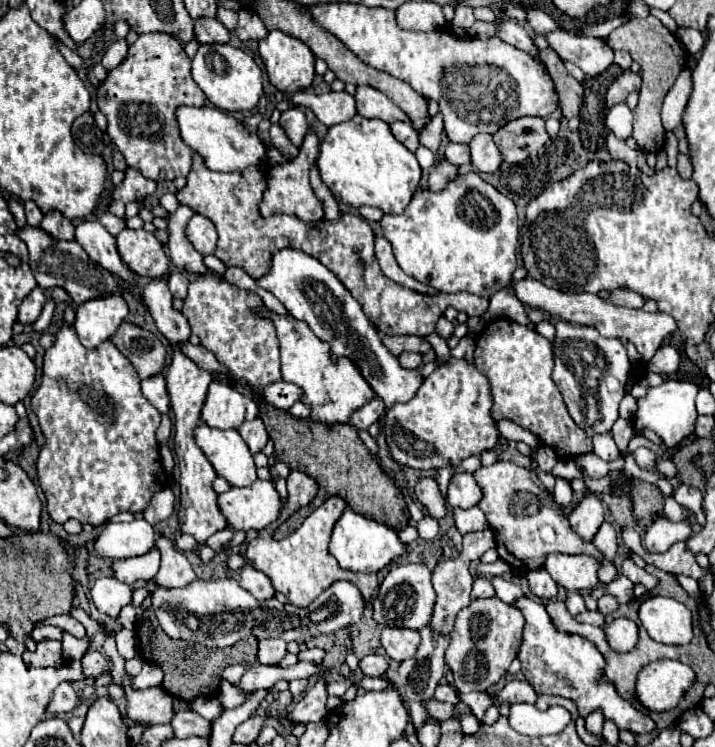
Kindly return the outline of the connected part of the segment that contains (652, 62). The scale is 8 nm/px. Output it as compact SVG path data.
M648 16L646 20L638 20L638 18L628 20L626 24L622 24L610 32L610 36L606 38L606 44L612 50L626 50L632 56L632 60L642 66L642 88L640 88L640 102L634 110L632 138L642 148L642 152L656 154L658 150L662 150L662 144L664 144L664 128L660 122L660 108L662 108L668 88L674 84L676 76L680 74L680 70L686 64L686 50L674 38L674 34L670 34L662 26L662 22L654 16Z

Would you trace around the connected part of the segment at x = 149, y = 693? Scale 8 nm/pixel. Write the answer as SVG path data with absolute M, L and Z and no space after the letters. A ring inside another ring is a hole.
M110 652L110 658L114 660L112 666L112 678L116 684L120 684L124 688L126 694L126 714L128 718L142 722L142 724L170 724L170 718L174 716L172 710L172 696L156 686L156 688L146 688L146 690L136 690L132 688L132 676L128 676L124 670L116 668L122 664L122 658L118 658L118 654Z

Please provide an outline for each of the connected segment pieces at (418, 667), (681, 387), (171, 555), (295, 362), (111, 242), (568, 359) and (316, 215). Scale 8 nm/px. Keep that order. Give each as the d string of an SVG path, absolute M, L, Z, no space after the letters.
M424 626L420 630L420 636L422 636L422 644L418 646L416 650L416 656L414 660L406 660L400 664L400 678L398 678L398 686L408 702L408 708L410 708L410 718L412 718L412 726L414 728L420 728L426 724L426 720L430 718L426 714L426 702L430 698L434 698L434 690L436 686L440 684L442 676L444 676L444 652L448 648L448 636L438 636L432 632L430 626Z
M664 380L660 386L650 388L644 398L638 400L638 434L644 430L652 430L656 436L664 440L666 446L676 446L684 438L694 434L696 424L696 408L694 398L698 394L698 386L694 382L684 380Z
M158 534L156 546L162 552L162 564L156 574L156 582L160 586L182 588L182 586L188 586L192 580L196 580L196 574L190 562L186 560L184 552L180 552L168 536Z
M268 308L260 310L260 316L274 322L278 342L280 342L280 364L282 364L282 380L296 384L302 390L302 402L310 406L310 422L326 422L332 426L334 422L348 424L350 416L368 404L376 394L362 378L358 366L350 358L338 358L336 362L330 356L330 344L322 342L314 336L306 322L296 320L292 314L276 314Z
M82 220L76 226L76 242L86 250L86 254L98 262L108 272L120 276L124 282L132 282L134 274L120 260L116 250L116 238L96 220Z
M558 322L556 324L556 338L554 338L554 372L552 380L558 386L560 394L564 396L566 408L572 416L572 420L592 438L594 434L610 432L612 424L618 418L618 404L626 394L626 380L630 370L630 360L626 354L626 348L616 338L602 336L594 326L576 326L570 322Z
M308 130L306 138L304 138L304 144L300 146L298 158L294 158L288 164L278 164L278 166L272 166L270 168L270 172L268 172L268 184L266 184L266 190L264 190L264 198L260 202L260 214L264 218L274 216L274 214L294 214L296 218L300 218L304 222L322 220L322 216L324 216L322 204L314 196L312 186L310 186L310 180L308 180L308 170L316 162L318 146L320 146L318 134L314 130Z

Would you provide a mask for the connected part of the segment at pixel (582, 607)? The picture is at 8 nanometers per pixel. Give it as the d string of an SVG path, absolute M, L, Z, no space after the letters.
M572 592L566 600L566 608L570 614L580 614L580 612L586 612L586 604L582 600L582 596L578 592Z

